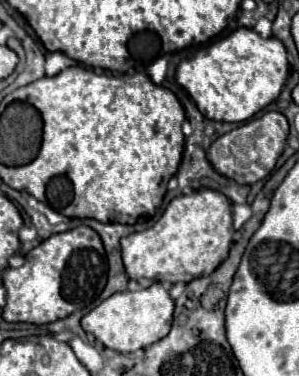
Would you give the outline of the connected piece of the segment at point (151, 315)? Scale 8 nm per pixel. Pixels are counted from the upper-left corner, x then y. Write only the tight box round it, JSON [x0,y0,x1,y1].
[81,283,175,353]

